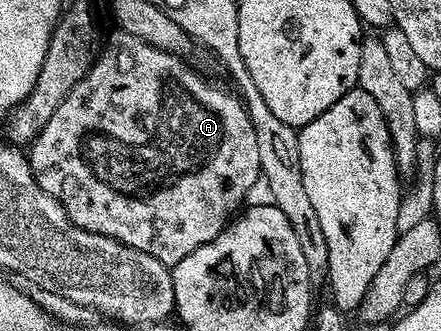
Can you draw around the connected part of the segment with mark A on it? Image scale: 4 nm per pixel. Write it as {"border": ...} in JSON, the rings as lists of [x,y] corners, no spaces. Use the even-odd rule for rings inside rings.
{"border":[[[123,34],[121,38],[122,43],[112,44],[103,55],[101,53],[95,58],[89,73],[68,93],[51,120],[44,125],[43,131],[29,144],[29,163],[40,189],[62,203],[66,216],[77,227],[97,235],[107,235],[109,239],[120,241],[140,253],[148,253],[158,263],[173,269],[180,261],[184,261],[184,257],[188,257],[188,253],[215,239],[226,228],[227,223],[231,222],[235,212],[247,202],[246,194],[257,183],[259,186],[262,173],[260,145],[256,145],[256,129],[252,129],[252,121],[237,94],[229,95],[228,92],[213,87],[200,72],[193,71],[186,64],[187,60],[183,56],[161,51],[159,47],[148,45],[131,35]]]}

